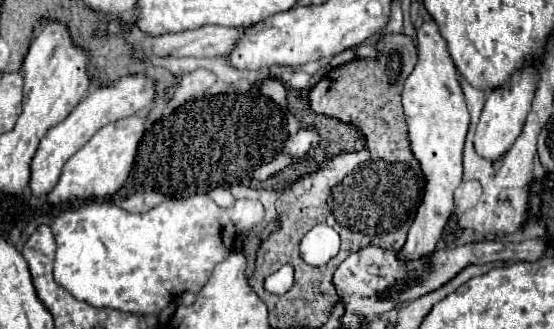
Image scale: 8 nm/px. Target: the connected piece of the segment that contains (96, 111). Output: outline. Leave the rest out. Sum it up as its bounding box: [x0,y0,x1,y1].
[29,75,155,197]

